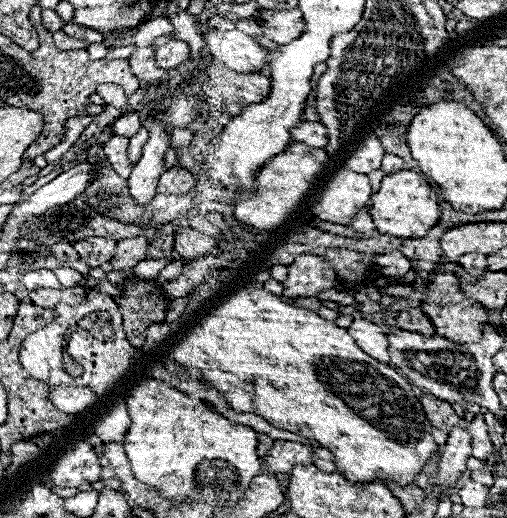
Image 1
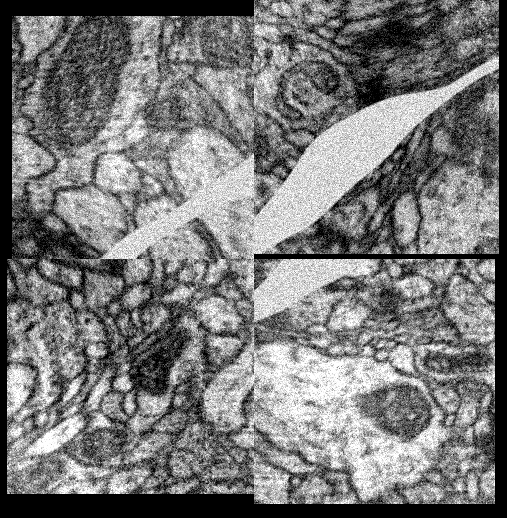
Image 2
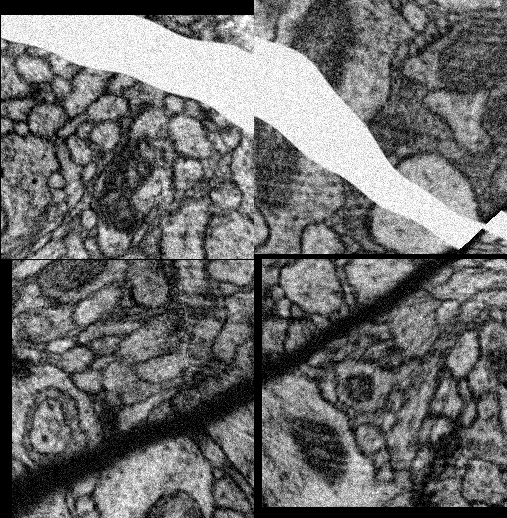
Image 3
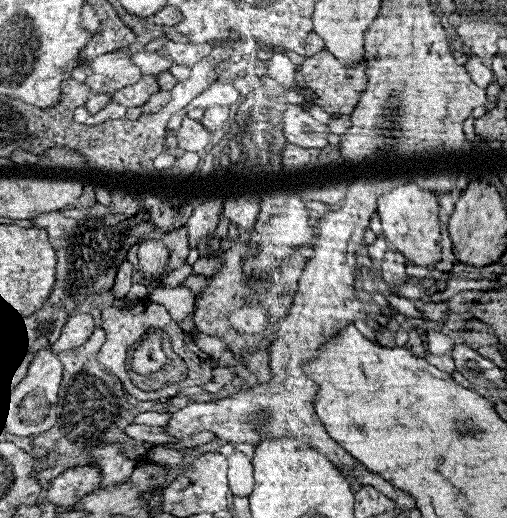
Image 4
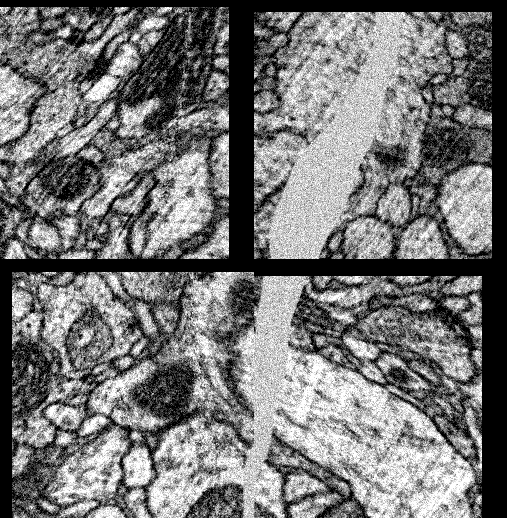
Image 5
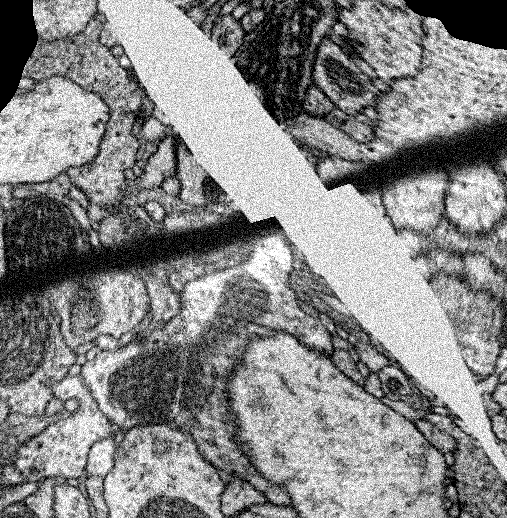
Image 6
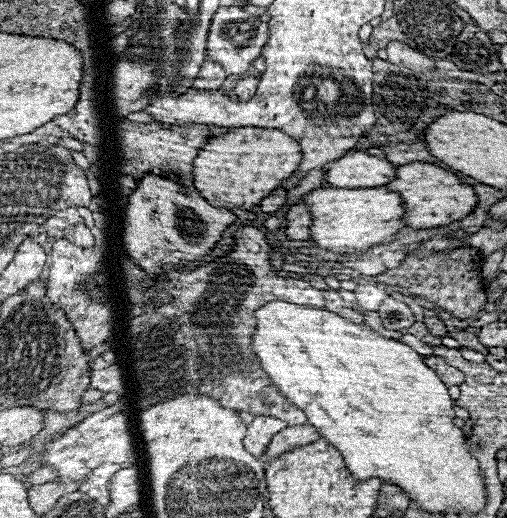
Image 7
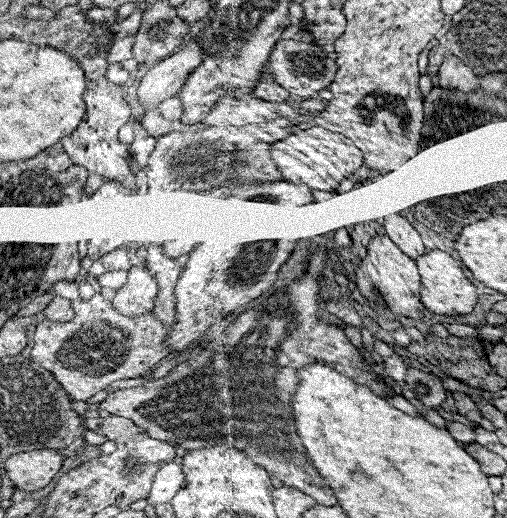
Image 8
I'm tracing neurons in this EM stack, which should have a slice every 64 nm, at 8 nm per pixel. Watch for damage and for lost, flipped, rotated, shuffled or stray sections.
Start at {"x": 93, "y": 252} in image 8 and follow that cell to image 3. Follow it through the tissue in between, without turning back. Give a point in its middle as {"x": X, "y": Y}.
{"x": 79, "y": 273}

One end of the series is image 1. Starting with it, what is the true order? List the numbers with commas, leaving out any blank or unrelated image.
1, 2, 3, 4, 5, 6, 7, 8

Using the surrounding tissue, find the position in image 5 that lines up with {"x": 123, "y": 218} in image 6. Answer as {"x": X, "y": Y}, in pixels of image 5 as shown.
{"x": 50, "y": 178}

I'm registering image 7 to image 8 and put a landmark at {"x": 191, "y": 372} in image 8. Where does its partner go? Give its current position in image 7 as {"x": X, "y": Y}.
{"x": 149, "y": 326}

